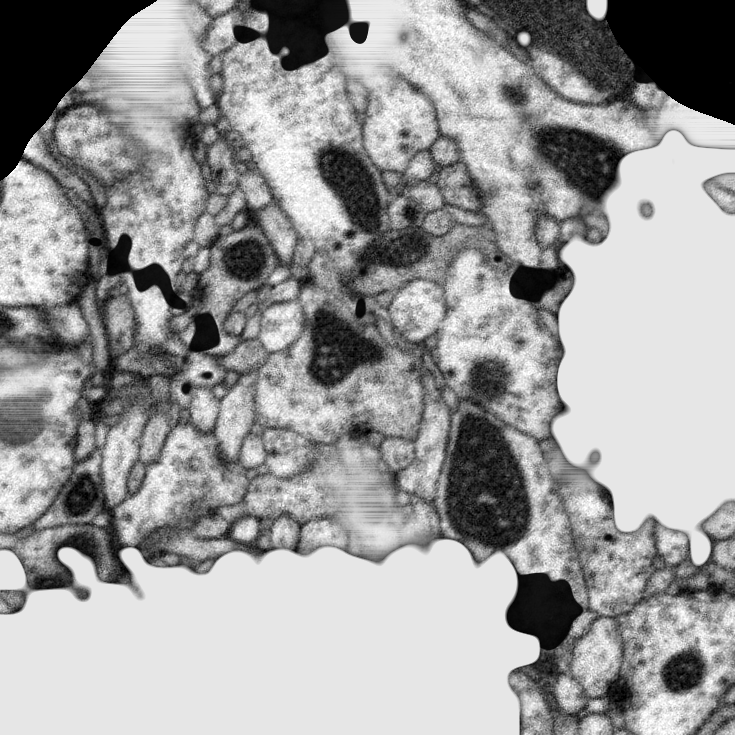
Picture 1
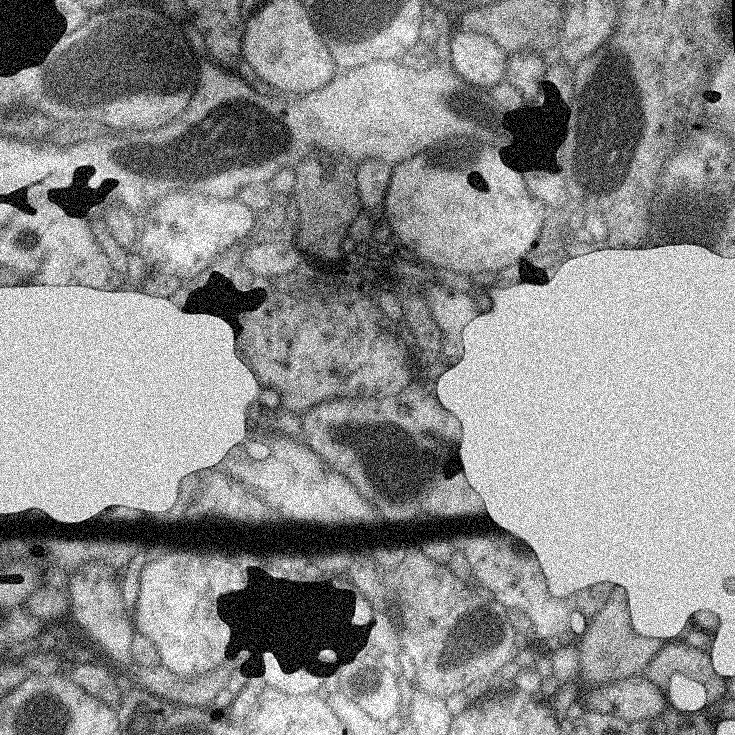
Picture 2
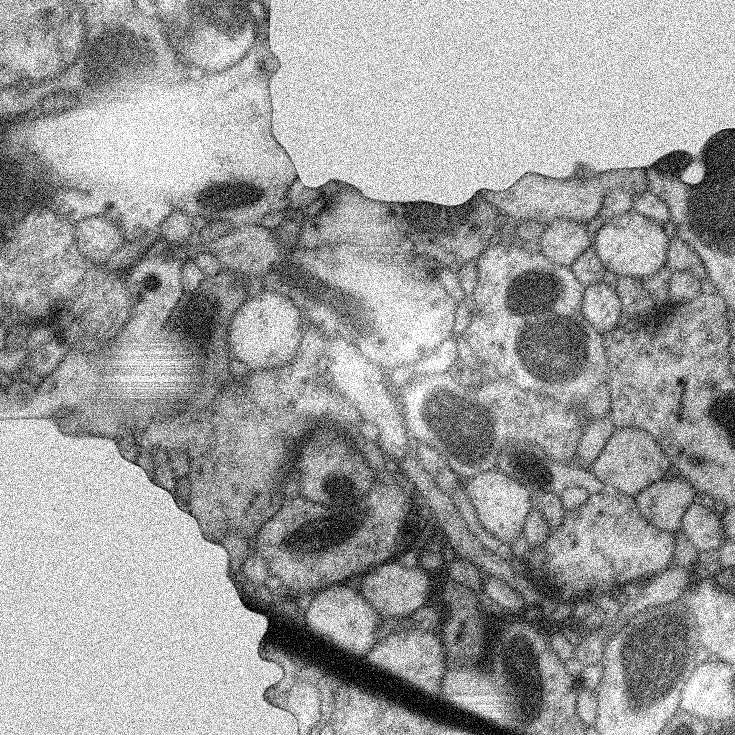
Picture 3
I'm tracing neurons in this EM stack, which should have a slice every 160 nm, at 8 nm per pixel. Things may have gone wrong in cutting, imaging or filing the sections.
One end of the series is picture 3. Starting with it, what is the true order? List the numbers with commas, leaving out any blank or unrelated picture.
3, 1, 2

